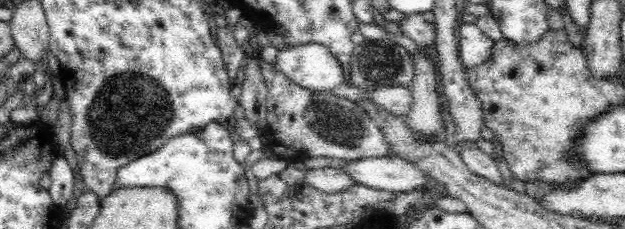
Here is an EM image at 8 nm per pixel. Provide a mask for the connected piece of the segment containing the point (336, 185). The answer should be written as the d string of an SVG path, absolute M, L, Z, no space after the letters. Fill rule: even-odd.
M341 168L304 169L303 182L325 193L339 193L357 185L355 178Z

